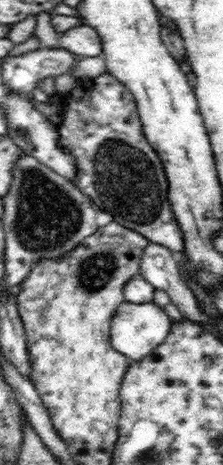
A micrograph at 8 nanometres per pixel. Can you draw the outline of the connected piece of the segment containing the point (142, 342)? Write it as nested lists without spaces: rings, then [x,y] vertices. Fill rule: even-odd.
[[[123,302],[110,323],[110,342],[113,349],[126,355],[130,361],[140,360],[143,356],[149,355],[171,331],[172,320],[162,307],[154,302],[129,303]]]

